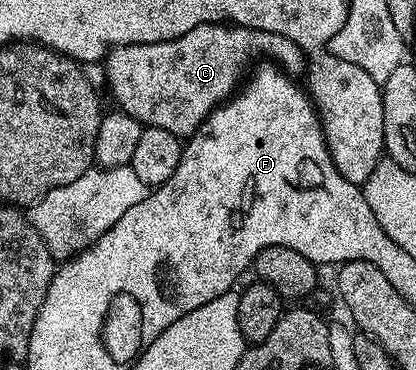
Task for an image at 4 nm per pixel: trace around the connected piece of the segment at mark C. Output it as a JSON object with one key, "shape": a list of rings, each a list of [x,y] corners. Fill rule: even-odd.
{"shape":[[[217,22],[192,28],[192,32],[184,32],[184,36],[176,40],[156,44],[115,46],[104,59],[104,69],[108,90],[114,93],[115,100],[122,105],[119,106],[121,113],[130,114],[136,121],[141,122],[143,127],[164,128],[177,138],[185,140],[197,132],[200,124],[212,111],[239,89],[247,73],[246,65],[253,58],[269,60],[291,76],[298,76],[298,73],[301,75],[307,69],[307,55],[292,40],[284,36],[276,36],[272,32],[260,32],[243,26]]]}

